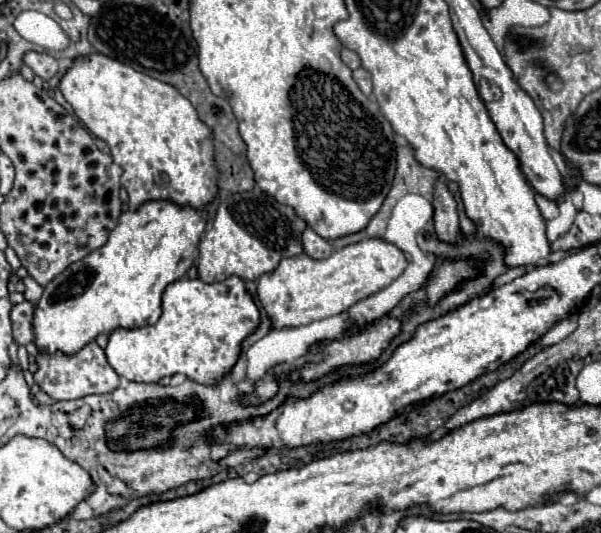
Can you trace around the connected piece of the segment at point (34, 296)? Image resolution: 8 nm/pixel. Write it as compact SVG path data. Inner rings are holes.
M26 276L26 278L24 278L24 284L26 284L24 298L26 298L28 302L36 304L36 302L40 300L40 296L42 296L42 286L40 286L40 284L36 284L36 282L34 282L30 276Z

